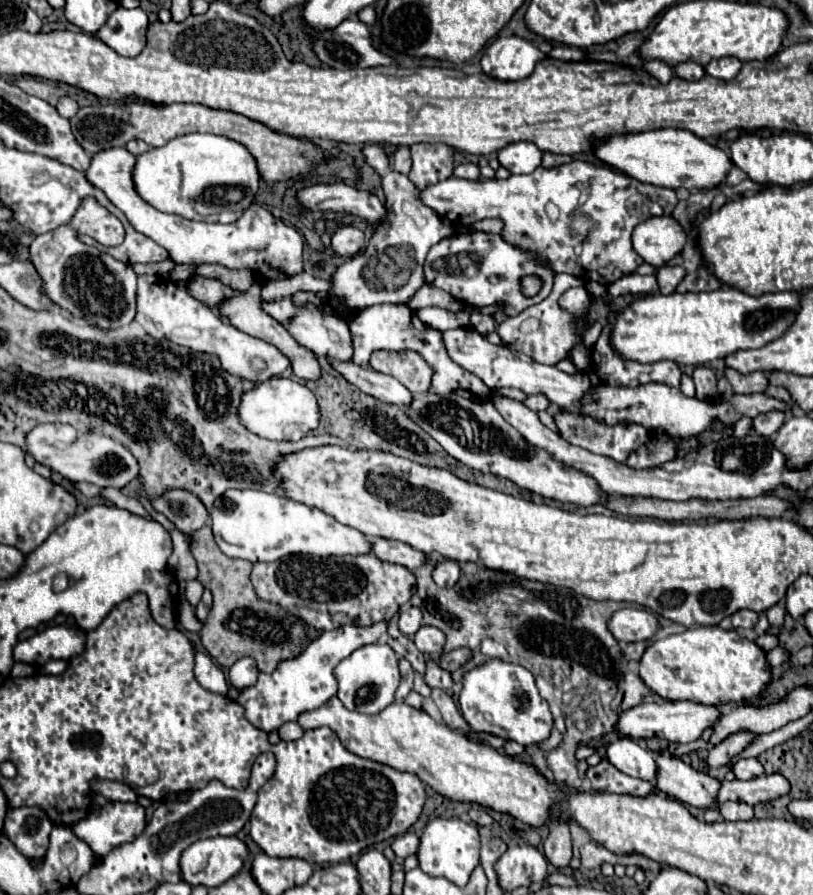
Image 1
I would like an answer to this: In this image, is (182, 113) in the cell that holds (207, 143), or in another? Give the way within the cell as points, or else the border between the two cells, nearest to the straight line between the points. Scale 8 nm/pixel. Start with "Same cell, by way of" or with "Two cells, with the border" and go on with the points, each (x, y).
Two cells, with the border (159, 147), (165, 146), (173, 138), (178, 138), (185, 134), (209, 133), (235, 140), (236, 143), (242, 144), (247, 149)

